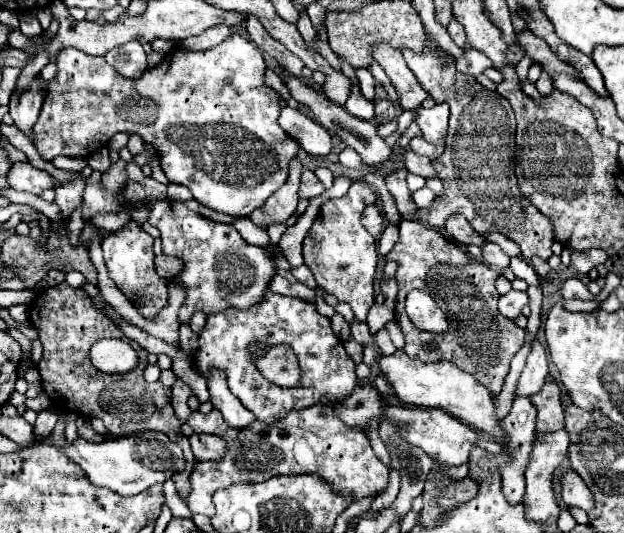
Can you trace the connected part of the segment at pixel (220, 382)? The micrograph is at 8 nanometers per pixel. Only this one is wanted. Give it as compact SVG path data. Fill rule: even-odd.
M213 370L209 374L207 386L209 386L209 394L211 394L213 408L217 408L223 414L223 420L231 428L245 428L245 426L251 426L253 420L257 420L255 414L251 410L247 410L235 394L229 392L223 372Z

